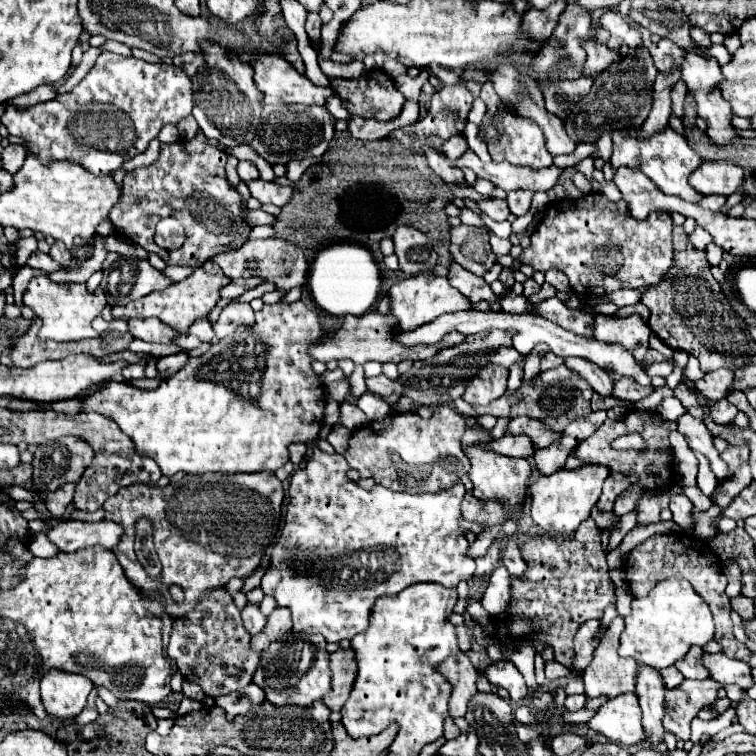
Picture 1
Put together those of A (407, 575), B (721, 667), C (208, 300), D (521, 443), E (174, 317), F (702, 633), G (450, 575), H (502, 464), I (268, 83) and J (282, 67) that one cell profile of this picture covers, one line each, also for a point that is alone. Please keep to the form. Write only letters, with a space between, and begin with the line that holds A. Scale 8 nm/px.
A G
B
C E
D
F
H
I J

